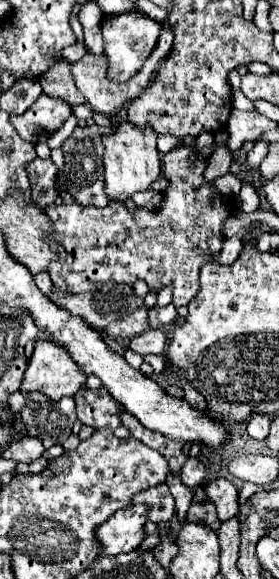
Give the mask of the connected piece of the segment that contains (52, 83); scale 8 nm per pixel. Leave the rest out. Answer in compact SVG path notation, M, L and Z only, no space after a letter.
M58 62L54 64L46 74L40 76L42 90L52 96L52 98L62 98L68 104L86 104L86 98L76 92L72 76L70 76L70 64L68 62Z

